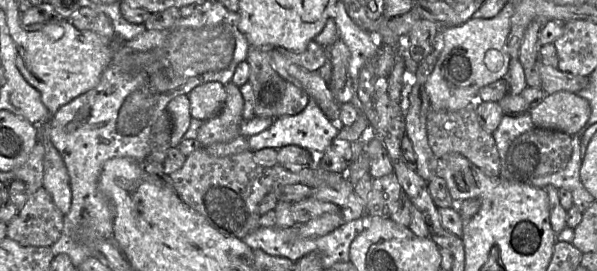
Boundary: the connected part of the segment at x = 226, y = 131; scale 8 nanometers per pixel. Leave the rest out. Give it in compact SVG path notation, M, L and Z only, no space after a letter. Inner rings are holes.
M232 82L224 85L226 101L223 109L216 116L205 120L198 129L196 140L207 147L215 143L228 143L241 135L244 99L239 87Z

